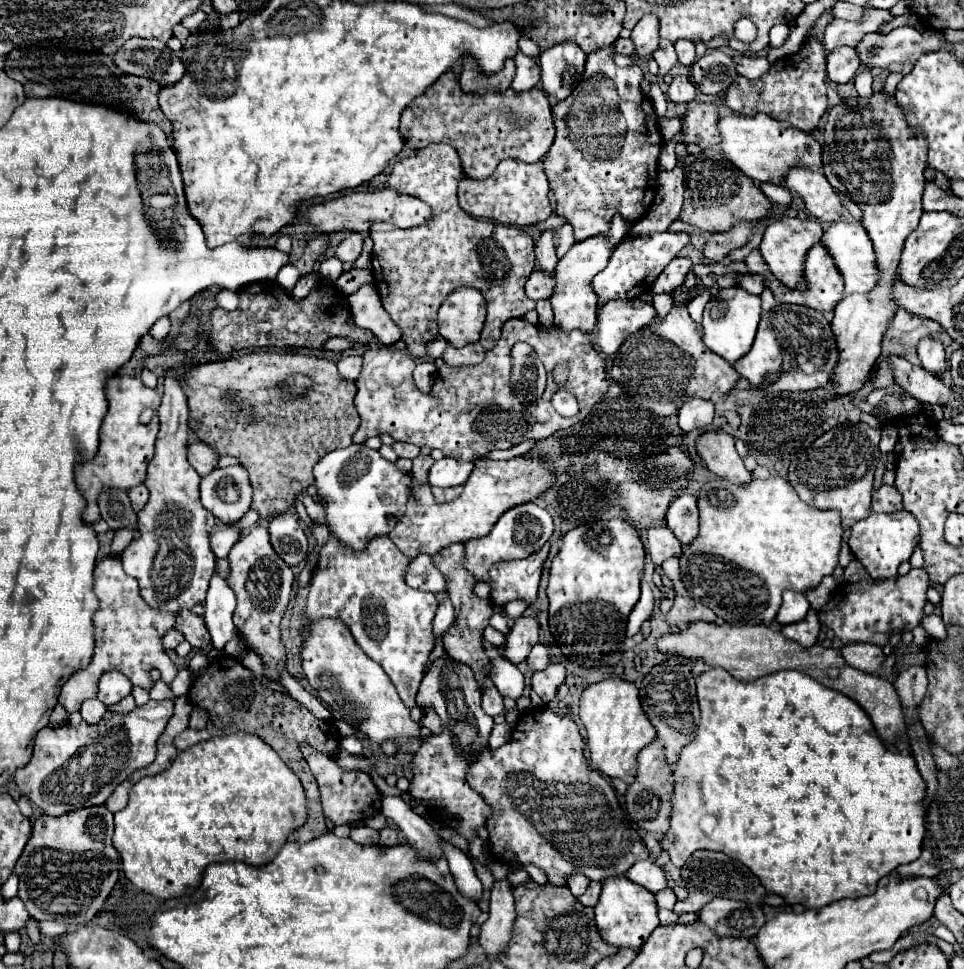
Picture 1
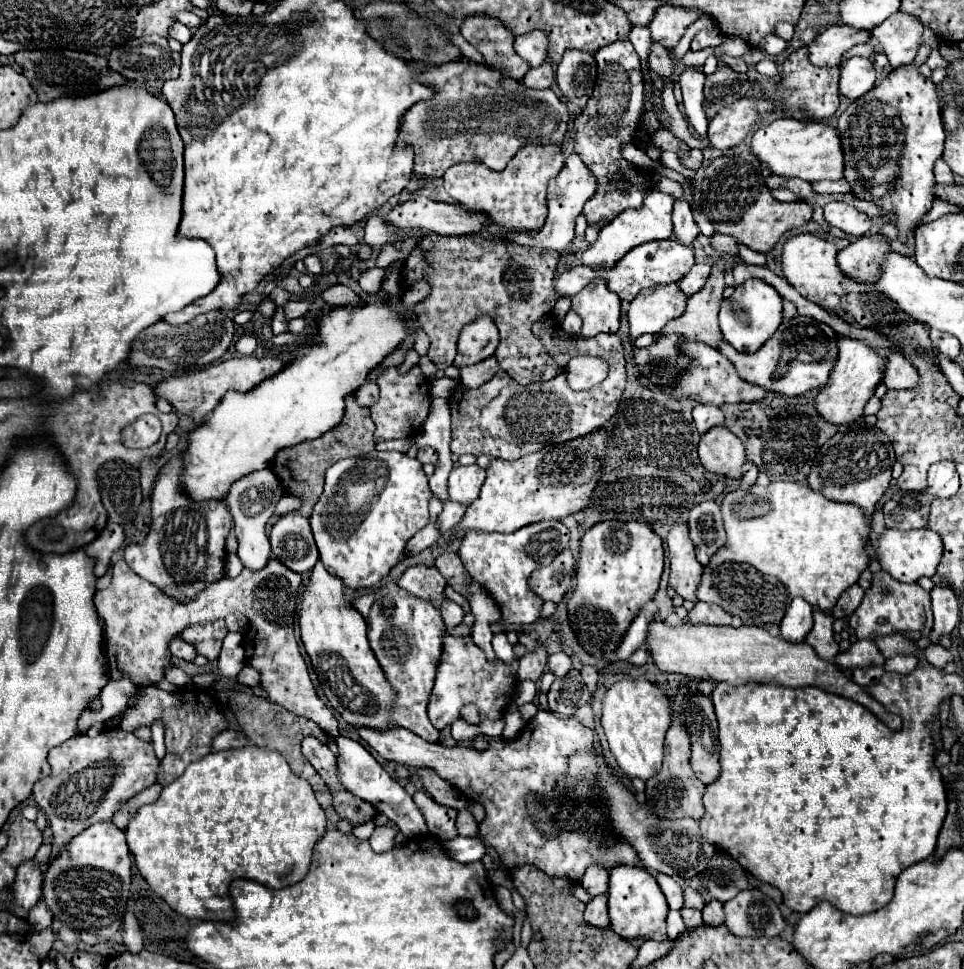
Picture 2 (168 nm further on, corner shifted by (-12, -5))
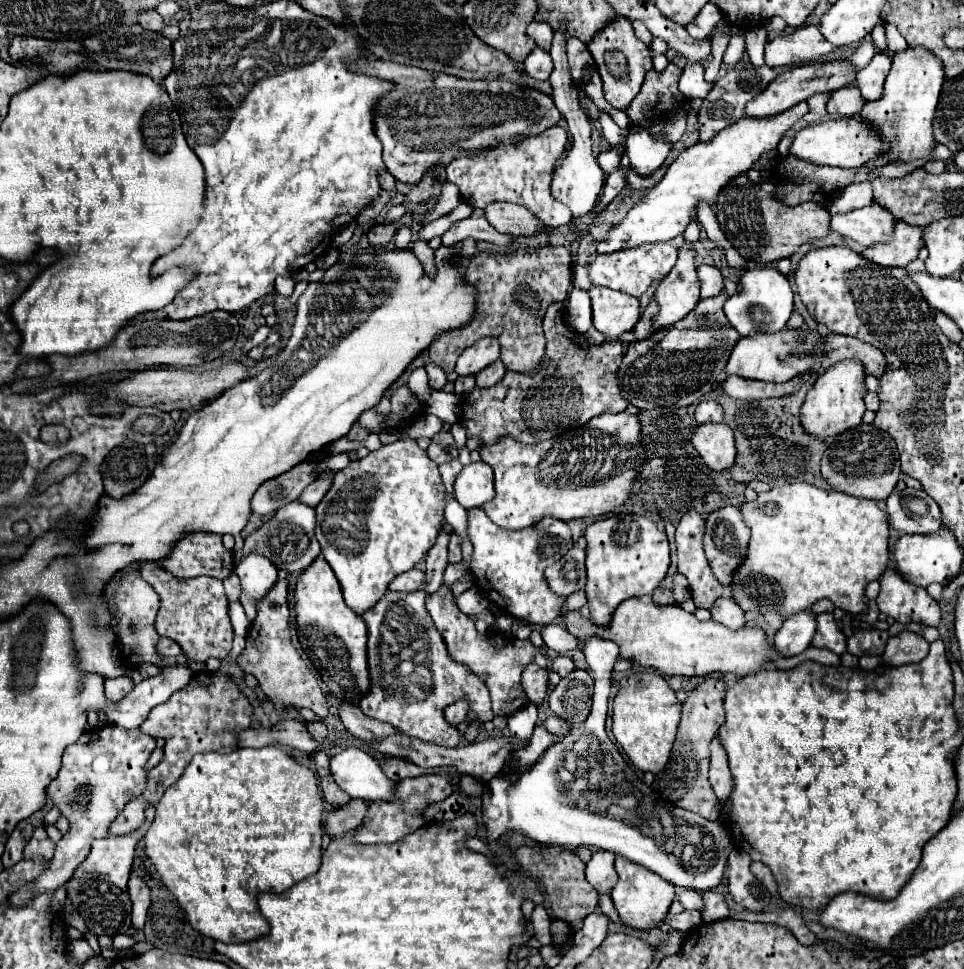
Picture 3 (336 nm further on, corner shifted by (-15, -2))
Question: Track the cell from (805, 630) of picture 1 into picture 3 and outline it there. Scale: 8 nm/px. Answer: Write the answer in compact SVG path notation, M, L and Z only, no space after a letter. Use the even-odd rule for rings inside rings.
M818 614L816 616L816 634L812 638L812 646L828 648L836 654L846 652L846 636L836 626L832 614Z

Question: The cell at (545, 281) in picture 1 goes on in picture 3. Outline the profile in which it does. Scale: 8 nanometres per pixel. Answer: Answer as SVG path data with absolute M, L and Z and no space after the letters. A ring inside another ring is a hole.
M658 242L658 244L644 244L638 248L626 248L612 254L598 254L594 262L588 266L590 280L594 286L606 286L630 296L640 298L652 282L664 278L672 266L676 264L676 248L670 242Z

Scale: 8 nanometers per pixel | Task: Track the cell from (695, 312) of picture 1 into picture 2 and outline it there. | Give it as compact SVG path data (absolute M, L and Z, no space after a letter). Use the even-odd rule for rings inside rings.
M797 315L789 321L783 321L777 329L777 333L755 353L737 353L729 343L721 341L721 353L735 365L741 379L761 385L767 391L781 393L785 397L797 397L811 389L821 389L827 385L831 369L835 367L835 359L839 355L837 349L837 333L827 327L827 335L819 329L817 321L813 317ZM811 321L811 323L809 323ZM815 327L817 333L809 335L807 329Z

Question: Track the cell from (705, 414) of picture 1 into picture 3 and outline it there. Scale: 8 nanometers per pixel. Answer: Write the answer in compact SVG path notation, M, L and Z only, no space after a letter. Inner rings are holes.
M704 400L696 406L696 422L706 424L706 422L722 422L722 406L714 400Z

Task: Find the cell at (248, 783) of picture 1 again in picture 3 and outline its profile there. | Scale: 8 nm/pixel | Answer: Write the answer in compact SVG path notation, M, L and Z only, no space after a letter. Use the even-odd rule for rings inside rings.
M266 746L266 748L238 748L232 754L196 754L192 758L192 762L188 764L188 768L184 770L184 774L178 778L176 784L172 784L162 800L156 806L156 820L152 822L150 830L144 836L146 842L146 854L152 860L152 864L156 866L162 882L166 884L166 888L176 896L178 904L186 910L188 920L192 924L194 930L202 932L204 936L212 938L212 940L220 940L220 942L248 942L248 940L256 940L262 938L264 934L268 934L268 922L266 918L260 914L258 906L256 906L256 896L260 892L284 892L290 886L294 886L296 882L312 876L318 872L320 868L320 856L322 856L322 798L318 792L318 780L312 774L310 768L298 764L284 748L280 746Z

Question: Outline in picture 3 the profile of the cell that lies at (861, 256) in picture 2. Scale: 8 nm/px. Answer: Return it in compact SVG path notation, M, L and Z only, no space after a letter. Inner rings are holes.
M896 222L892 240L866 248L862 256L880 266L908 266L912 260L918 258L922 246L924 246L922 228L910 226L906 222Z

